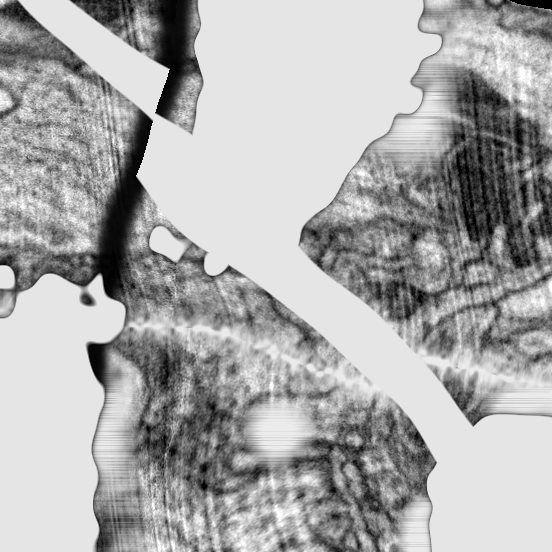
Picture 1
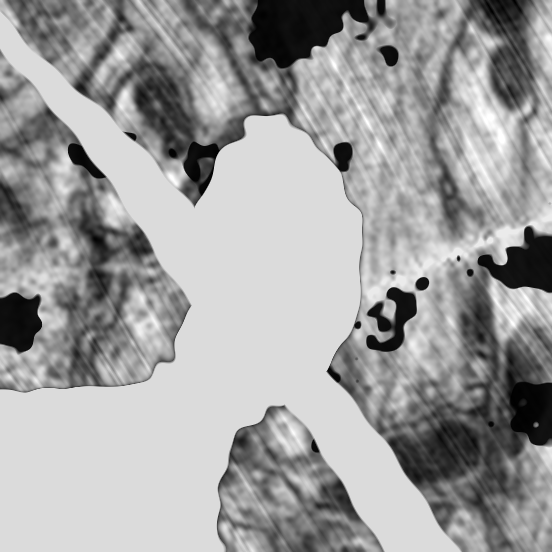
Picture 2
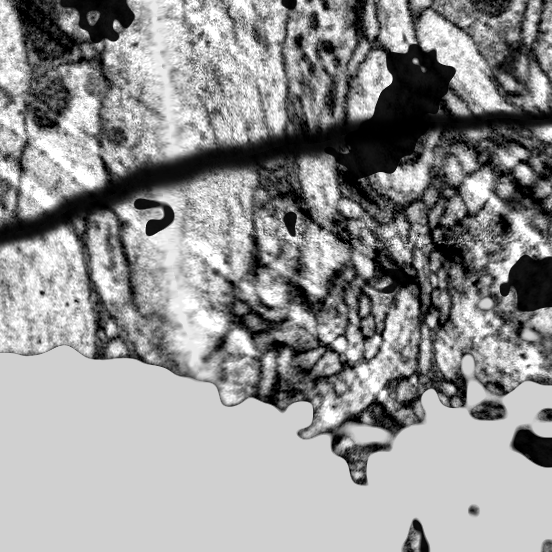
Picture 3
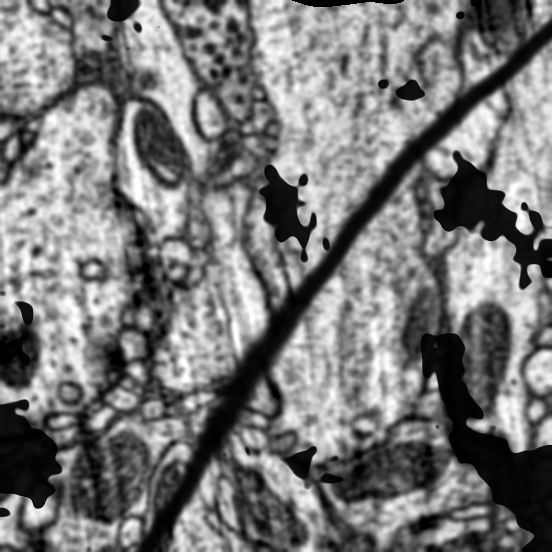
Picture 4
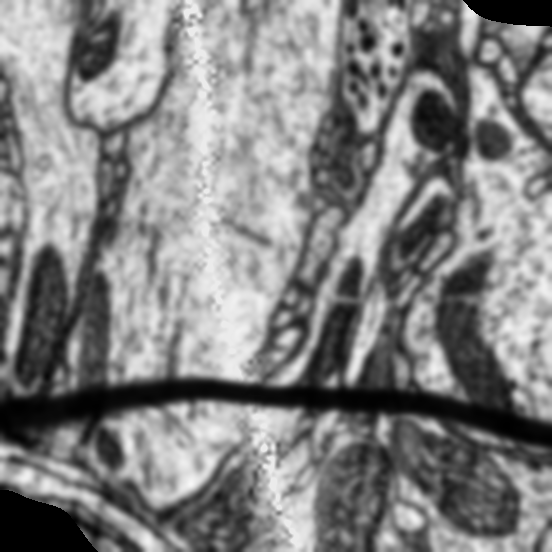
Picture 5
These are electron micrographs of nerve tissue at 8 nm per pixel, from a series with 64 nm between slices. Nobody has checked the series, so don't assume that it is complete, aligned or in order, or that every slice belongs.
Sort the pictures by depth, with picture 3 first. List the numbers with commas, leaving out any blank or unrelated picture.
3, 1, 2, 4, 5

